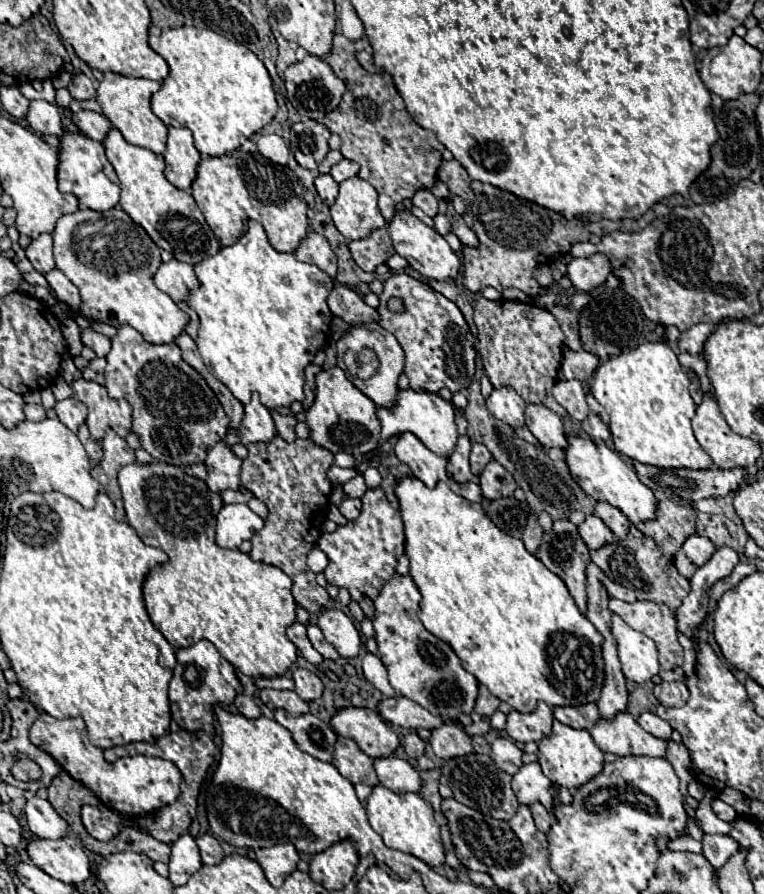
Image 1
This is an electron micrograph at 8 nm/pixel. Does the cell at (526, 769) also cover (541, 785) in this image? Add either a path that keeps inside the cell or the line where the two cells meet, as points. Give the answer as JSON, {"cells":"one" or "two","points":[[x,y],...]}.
{"cells":"one","points":[[534,777]]}

